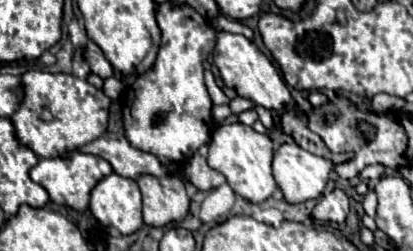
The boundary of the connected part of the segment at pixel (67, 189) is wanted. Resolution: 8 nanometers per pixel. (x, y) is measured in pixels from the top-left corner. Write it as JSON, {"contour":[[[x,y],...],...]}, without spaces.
{"contour":[[[67,152],[57,158],[39,158],[37,166],[31,168],[31,178],[47,190],[51,202],[69,206],[73,210],[85,210],[89,206],[89,192],[93,190],[93,186],[101,178],[109,176],[111,172],[113,172],[111,164],[99,156],[81,154],[81,152]]]}

